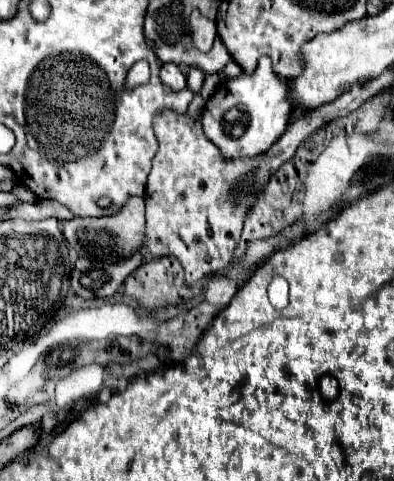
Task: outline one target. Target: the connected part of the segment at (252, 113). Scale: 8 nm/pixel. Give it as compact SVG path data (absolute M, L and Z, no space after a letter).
M263 57L253 75L239 75L223 81L205 103L203 129L207 139L221 151L223 159L249 159L265 153L285 131L293 111L289 103L289 83L271 69L271 59Z

